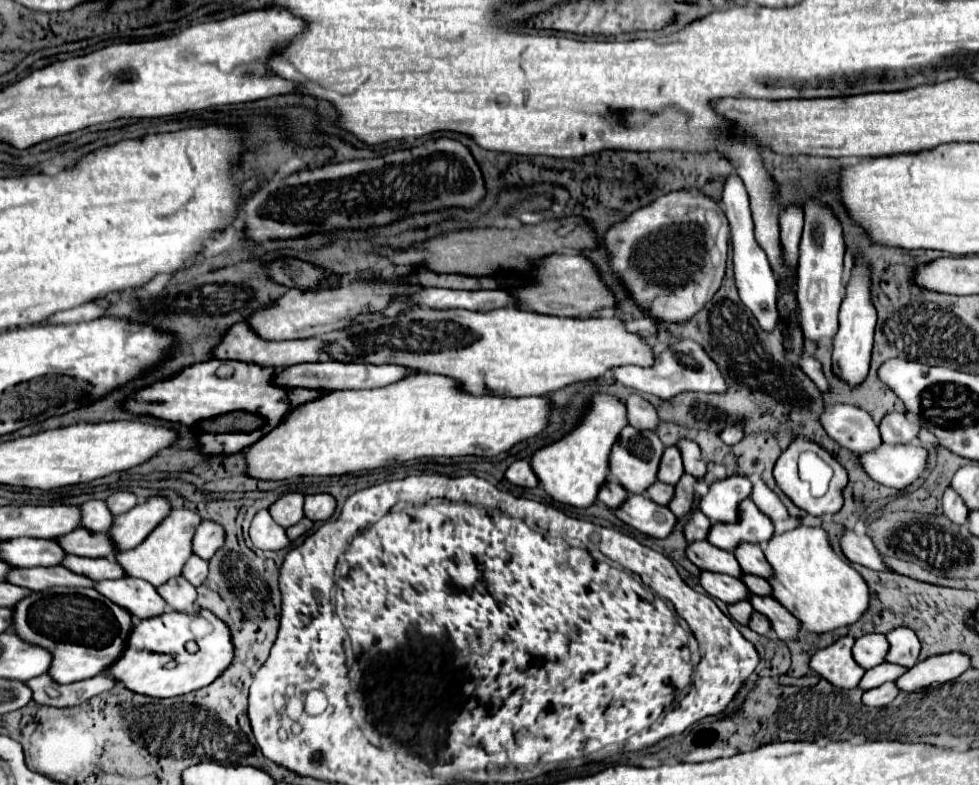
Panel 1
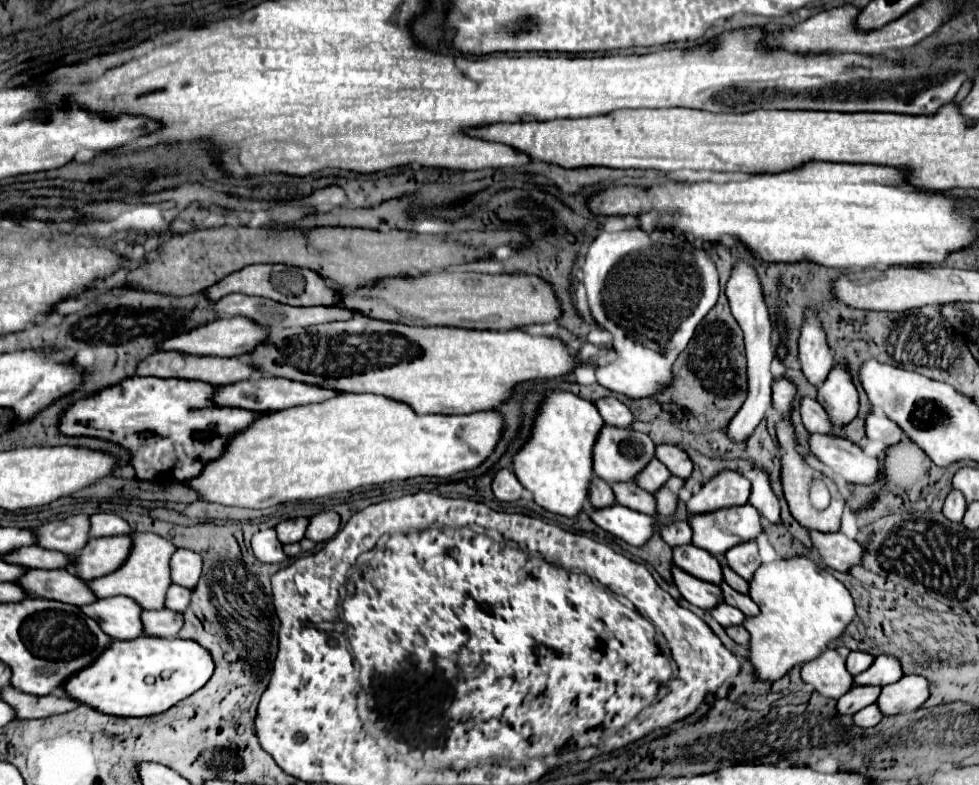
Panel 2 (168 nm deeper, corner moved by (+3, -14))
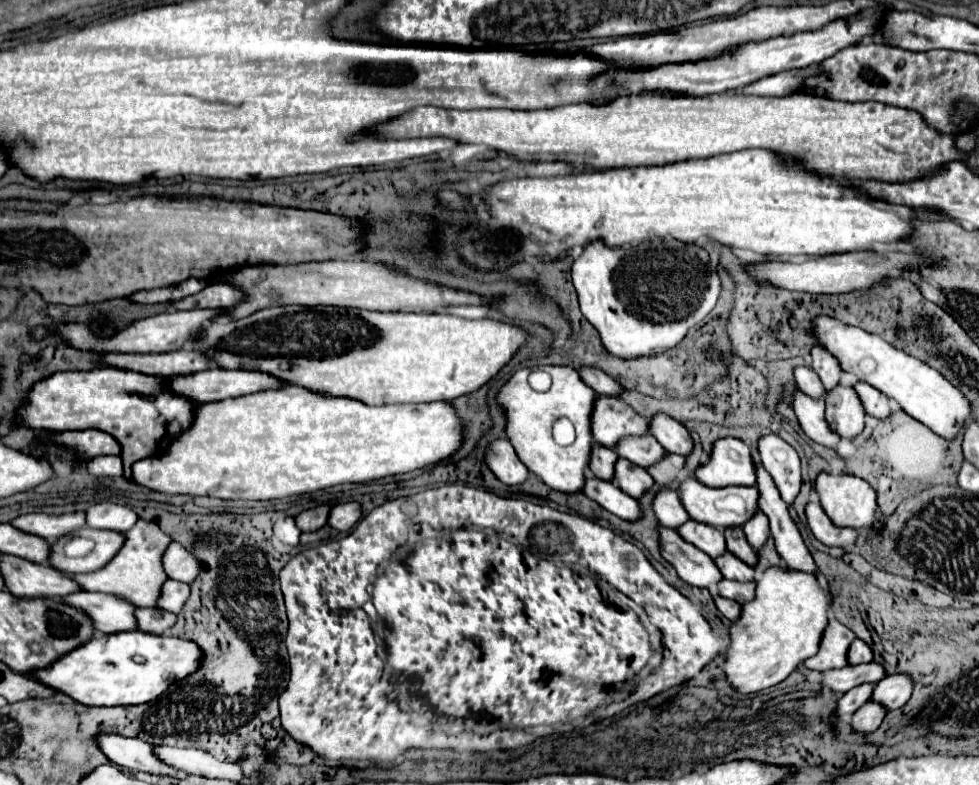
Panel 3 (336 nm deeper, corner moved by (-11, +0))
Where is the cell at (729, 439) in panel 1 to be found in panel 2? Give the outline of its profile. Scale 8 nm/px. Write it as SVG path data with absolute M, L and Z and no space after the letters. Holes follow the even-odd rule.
M737 260L735 262L735 266L731 270L731 278L725 286L725 294L729 300L731 312L745 334L745 348L747 348L749 396L747 396L745 404L741 406L741 410L737 412L737 416L727 426L727 438L733 440L735 444L741 444L755 432L759 422L765 418L765 412L771 408L771 382L773 382L771 362L775 358L775 346L773 346L773 342L775 342L773 334L775 332L773 332L773 320L769 316L769 308L765 304L761 280L759 280L757 270L753 268L753 264L749 260Z

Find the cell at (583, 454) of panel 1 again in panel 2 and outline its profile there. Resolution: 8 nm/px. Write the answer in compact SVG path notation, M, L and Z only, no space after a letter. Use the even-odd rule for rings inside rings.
M551 392L545 404L539 410L539 416L535 420L533 434L529 442L519 450L519 454L513 458L513 470L519 482L533 494L533 500L553 512L567 518L573 518L581 512L583 504L589 498L589 482L593 478L593 444L597 442L601 428L605 426L605 420L601 418L597 406L589 400L583 400L571 392Z

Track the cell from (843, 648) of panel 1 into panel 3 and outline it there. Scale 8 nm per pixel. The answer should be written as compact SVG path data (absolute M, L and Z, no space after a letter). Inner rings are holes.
M829 618L827 628L823 630L821 642L819 642L819 652L805 660L803 664L809 670L833 670L833 668L843 668L847 666L847 646L855 640L855 634L837 622L835 618Z

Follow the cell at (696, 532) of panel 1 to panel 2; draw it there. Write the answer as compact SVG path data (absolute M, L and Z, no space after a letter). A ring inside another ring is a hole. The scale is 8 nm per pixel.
M673 522L667 526L661 526L661 538L671 546L683 546L683 544L691 544L693 538L693 530L689 526L689 522Z

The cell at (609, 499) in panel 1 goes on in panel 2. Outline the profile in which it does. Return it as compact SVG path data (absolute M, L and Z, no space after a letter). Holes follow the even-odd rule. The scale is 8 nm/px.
M597 476L591 480L591 492L589 492L589 502L595 508L607 508L615 504L615 494L611 490L609 484L605 484L603 480L597 480Z

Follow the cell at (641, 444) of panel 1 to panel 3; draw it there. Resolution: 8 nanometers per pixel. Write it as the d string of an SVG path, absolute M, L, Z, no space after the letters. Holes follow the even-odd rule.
M597 396L591 412L591 440L601 446L615 448L615 442L623 436L643 436L649 432L649 422L627 406L619 396Z

